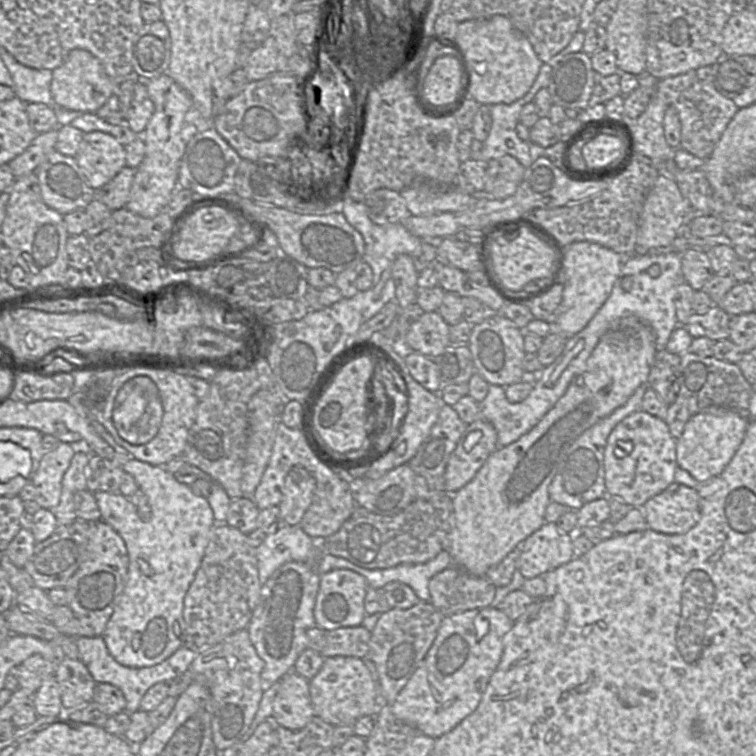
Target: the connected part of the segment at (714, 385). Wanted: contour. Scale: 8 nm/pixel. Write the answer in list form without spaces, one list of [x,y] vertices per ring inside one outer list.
[[[686,352],[681,355],[678,382],[679,392],[676,400],[668,406],[664,419],[674,438],[680,438],[686,423],[692,416],[709,407],[729,408],[751,421],[748,409],[752,397],[752,385],[746,380],[736,363],[719,360],[714,356],[702,357]]]

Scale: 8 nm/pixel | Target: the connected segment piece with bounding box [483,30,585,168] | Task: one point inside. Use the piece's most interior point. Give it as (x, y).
(502, 140)

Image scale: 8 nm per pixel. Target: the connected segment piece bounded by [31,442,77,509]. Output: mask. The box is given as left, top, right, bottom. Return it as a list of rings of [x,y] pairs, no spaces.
[[[60,442],[54,450],[46,452],[43,455],[40,465],[31,481],[35,487],[34,500],[41,508],[54,509],[59,504],[62,493],[63,476],[70,466],[71,460],[76,451],[77,447],[75,445]]]

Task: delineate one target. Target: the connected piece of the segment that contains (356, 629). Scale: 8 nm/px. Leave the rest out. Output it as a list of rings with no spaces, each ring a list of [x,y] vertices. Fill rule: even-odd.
[[[364,626],[340,627],[326,633],[326,644],[320,652],[324,658],[352,656],[364,659],[370,648],[371,631]]]

